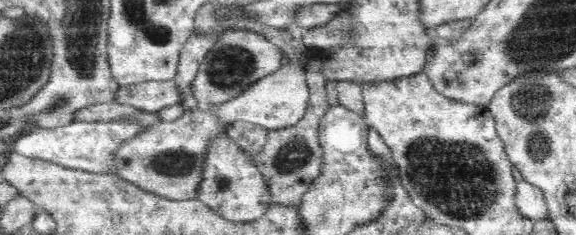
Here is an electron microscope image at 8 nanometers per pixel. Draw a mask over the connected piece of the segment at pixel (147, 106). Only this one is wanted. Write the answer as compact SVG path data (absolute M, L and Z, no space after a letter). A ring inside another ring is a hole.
M148 80L121 86L113 101L149 113L157 113L165 107L178 103L179 99L180 92L175 80Z

